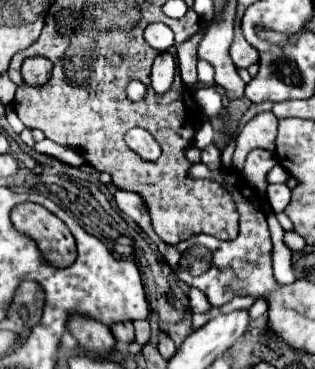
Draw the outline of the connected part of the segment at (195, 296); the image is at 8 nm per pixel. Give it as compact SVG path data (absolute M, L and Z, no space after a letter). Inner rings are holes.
M190 289L188 299L190 299L190 311L192 313L206 313L206 311L212 309L212 305L206 299L206 295L202 291L198 291L198 289Z

